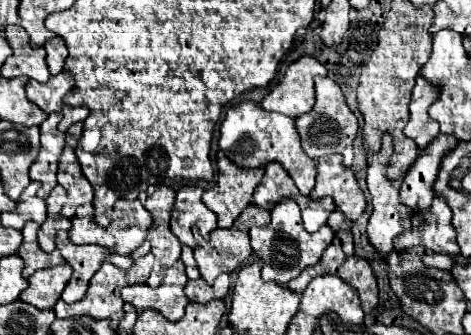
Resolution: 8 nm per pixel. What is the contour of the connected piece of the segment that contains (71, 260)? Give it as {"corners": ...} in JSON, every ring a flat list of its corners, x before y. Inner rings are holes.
{"corners":[[61,230,55,234,55,246,65,258,65,262,73,268,73,276,69,284,63,290,63,300,65,302,77,302,85,296,87,284,91,276,101,268,103,262,113,262,115,252,109,250,105,252,101,246,75,246,67,238,67,230]]}

